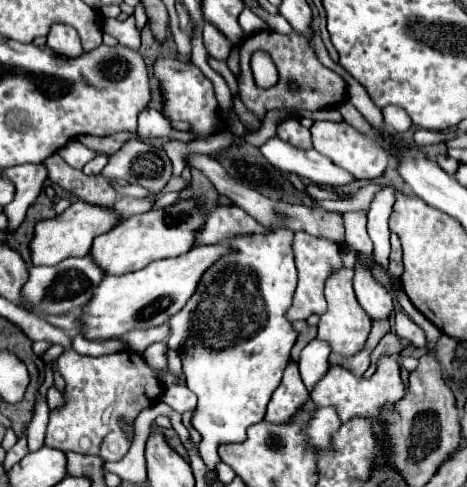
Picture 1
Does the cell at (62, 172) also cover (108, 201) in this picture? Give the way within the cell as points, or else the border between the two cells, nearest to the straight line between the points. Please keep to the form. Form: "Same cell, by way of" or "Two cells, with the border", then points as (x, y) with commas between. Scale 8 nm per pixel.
Same cell, by way of (85, 181)

